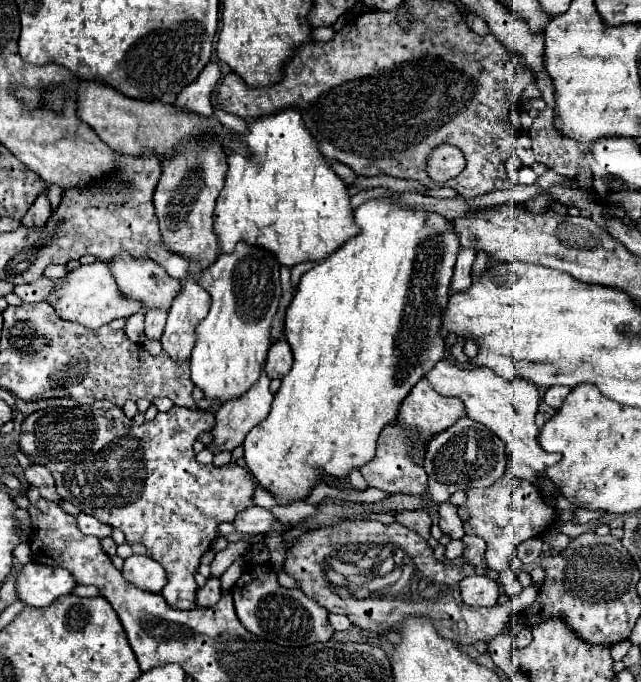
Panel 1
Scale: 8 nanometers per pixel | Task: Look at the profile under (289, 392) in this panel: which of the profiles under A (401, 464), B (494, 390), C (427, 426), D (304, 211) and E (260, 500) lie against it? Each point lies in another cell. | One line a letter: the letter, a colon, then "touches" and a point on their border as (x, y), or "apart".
A: touches (376, 444)
B: touches (432, 366)
C: touches (405, 397)
D: touches (347, 241)
E: touches (268, 492)

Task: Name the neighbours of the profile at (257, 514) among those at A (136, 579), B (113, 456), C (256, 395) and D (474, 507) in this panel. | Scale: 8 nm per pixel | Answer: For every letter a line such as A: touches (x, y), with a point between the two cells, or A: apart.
A: apart
B: touches (241, 511)
C: apart
D: apart

